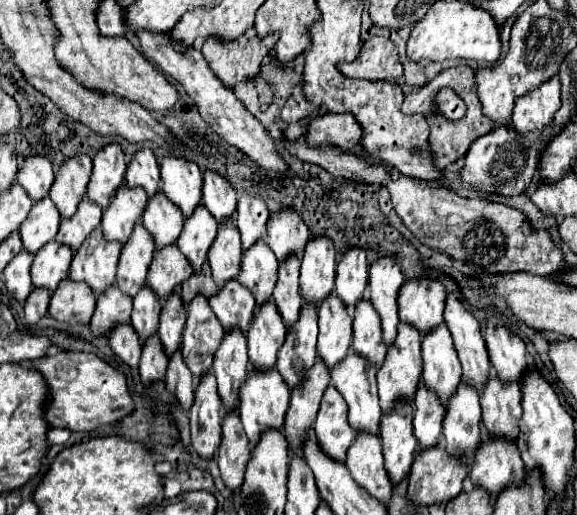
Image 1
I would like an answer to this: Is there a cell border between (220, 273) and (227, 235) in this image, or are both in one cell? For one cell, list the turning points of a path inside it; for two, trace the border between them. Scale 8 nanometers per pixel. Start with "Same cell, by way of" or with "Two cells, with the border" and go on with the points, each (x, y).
Same cell, by way of (220, 252)

